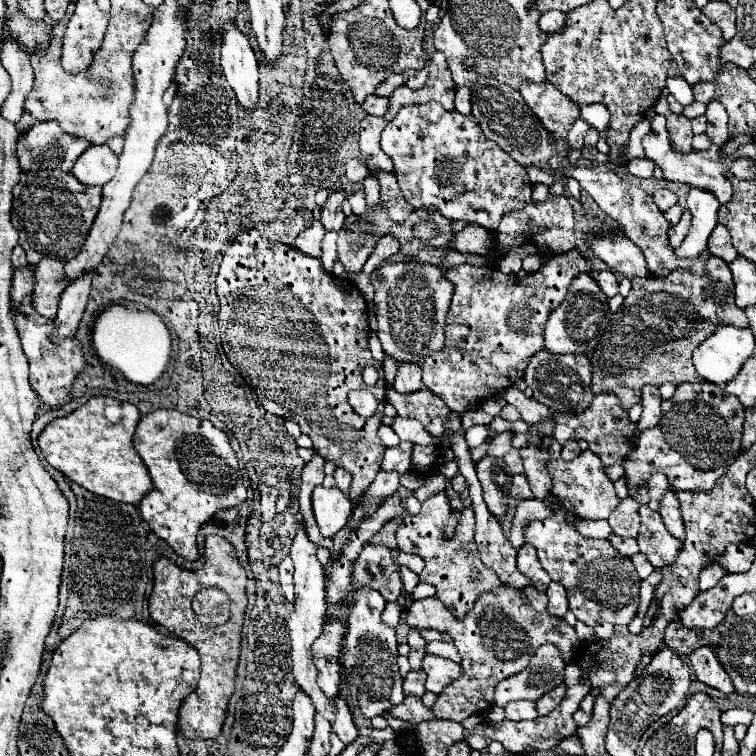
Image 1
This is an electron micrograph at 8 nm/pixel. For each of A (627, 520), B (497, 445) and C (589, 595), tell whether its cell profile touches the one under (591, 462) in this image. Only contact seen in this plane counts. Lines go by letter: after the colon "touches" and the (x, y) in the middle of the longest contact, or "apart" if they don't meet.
A: touches (613, 510)
B: apart
C: touches (564, 505)

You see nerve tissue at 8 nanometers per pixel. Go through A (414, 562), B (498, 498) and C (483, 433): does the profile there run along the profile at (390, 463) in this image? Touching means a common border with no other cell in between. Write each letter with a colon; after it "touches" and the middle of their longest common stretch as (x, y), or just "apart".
A: apart
B: apart
C: apart

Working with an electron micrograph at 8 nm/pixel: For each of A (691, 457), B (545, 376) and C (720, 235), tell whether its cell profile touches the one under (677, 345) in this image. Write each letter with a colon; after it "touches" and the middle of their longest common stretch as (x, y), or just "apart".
A: touches (691, 382)
B: touches (591, 377)
C: touches (719, 257)

